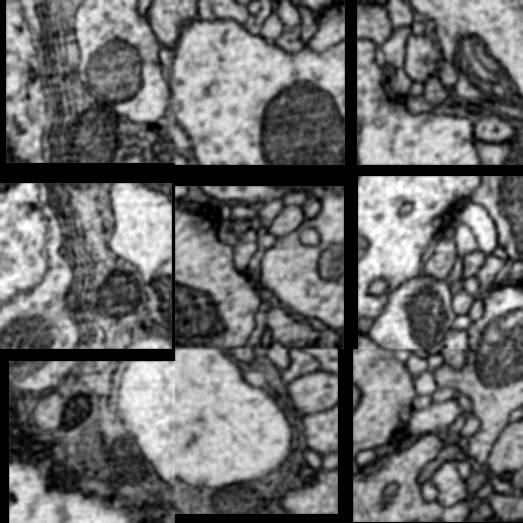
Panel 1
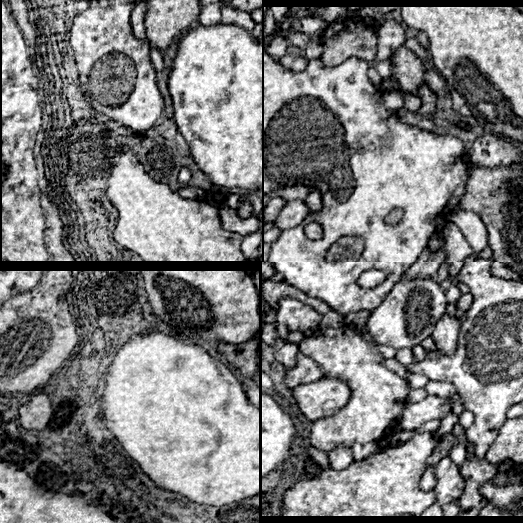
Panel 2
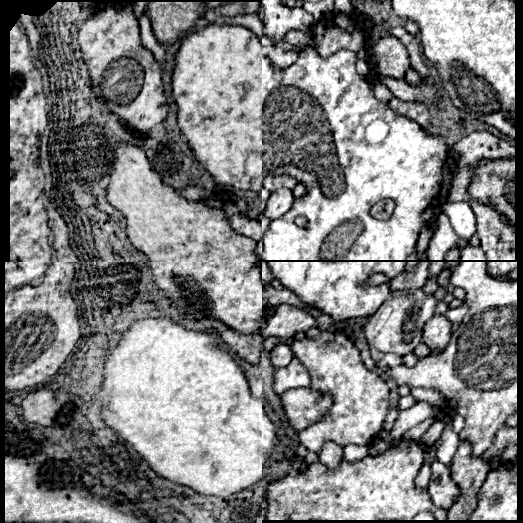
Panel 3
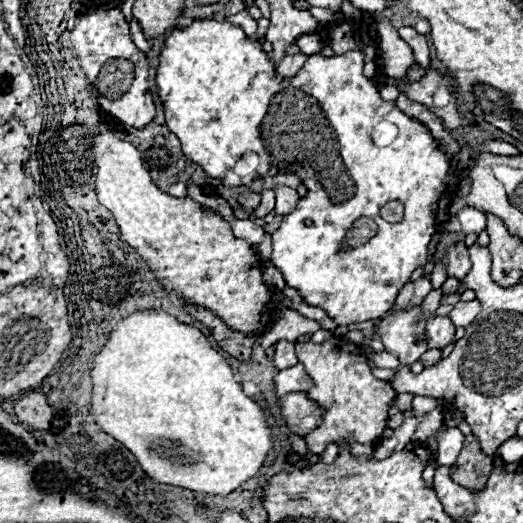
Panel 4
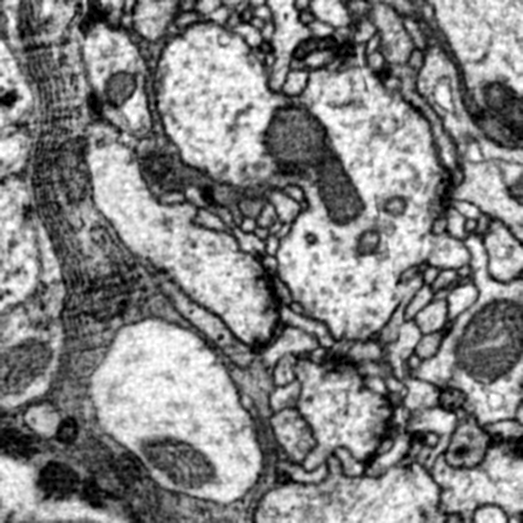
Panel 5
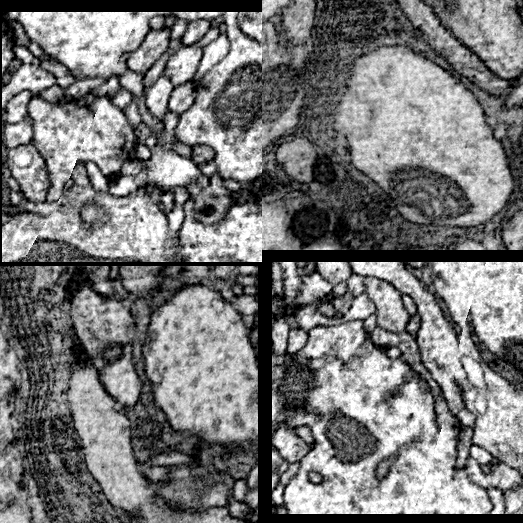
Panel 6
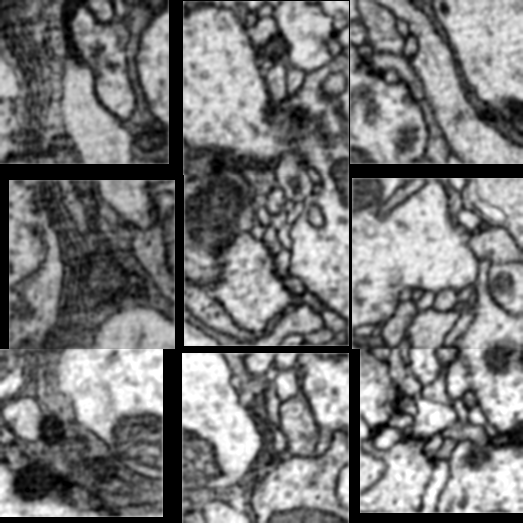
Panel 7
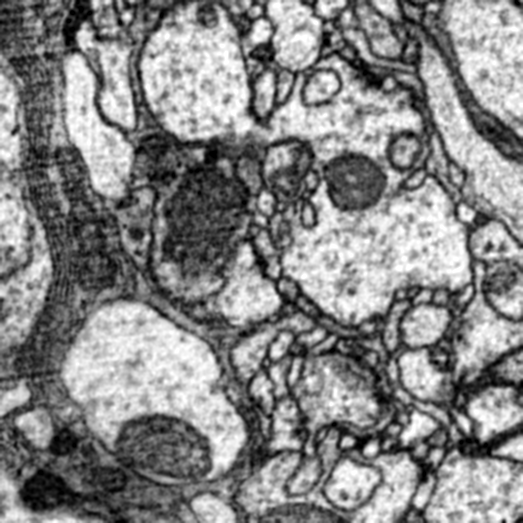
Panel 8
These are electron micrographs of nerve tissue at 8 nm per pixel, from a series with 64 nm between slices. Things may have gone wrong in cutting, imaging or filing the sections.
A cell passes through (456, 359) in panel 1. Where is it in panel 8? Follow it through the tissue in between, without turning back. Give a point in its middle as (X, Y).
(422, 326)

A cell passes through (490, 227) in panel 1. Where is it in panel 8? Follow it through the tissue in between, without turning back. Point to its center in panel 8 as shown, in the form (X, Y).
(466, 213)

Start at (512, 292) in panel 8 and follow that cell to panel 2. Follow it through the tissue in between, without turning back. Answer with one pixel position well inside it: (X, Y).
(497, 194)

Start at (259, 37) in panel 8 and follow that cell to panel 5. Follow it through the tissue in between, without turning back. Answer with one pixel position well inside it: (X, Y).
(253, 37)

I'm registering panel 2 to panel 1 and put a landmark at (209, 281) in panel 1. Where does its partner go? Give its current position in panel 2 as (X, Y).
(211, 279)

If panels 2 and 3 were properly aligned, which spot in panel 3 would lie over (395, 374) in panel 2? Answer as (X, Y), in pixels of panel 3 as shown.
(389, 378)

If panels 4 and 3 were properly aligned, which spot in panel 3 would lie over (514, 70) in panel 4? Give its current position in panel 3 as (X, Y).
(506, 68)

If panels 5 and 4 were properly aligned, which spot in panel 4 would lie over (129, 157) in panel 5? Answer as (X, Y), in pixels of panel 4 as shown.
(129, 148)

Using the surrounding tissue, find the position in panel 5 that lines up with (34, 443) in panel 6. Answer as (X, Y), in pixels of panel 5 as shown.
(39, 177)

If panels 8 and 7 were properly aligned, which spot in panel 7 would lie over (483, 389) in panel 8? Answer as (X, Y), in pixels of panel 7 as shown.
(494, 379)

